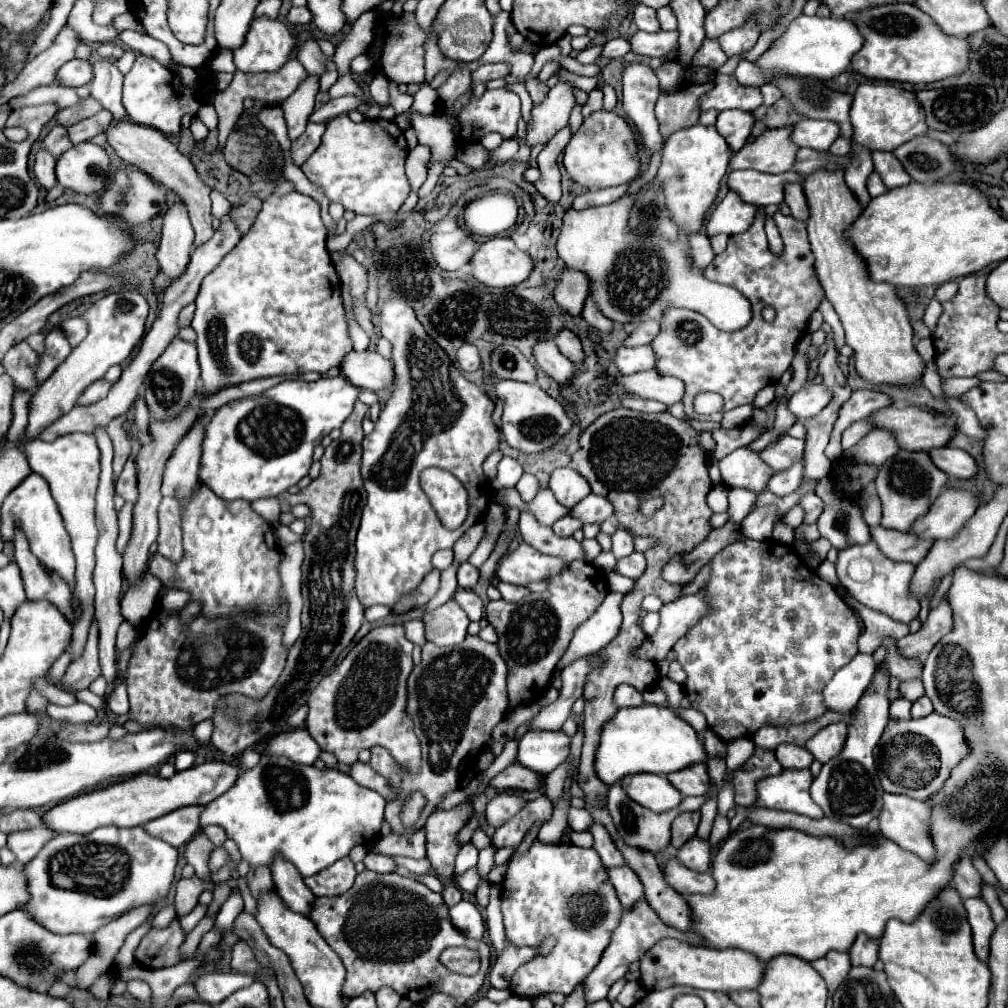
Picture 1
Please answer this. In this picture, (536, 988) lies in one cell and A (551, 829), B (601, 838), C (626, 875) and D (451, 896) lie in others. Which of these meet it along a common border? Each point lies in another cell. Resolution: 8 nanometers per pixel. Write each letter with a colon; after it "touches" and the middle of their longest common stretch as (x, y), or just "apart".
A: touches (547, 843)
B: touches (599, 857)
C: touches (615, 889)
D: apart

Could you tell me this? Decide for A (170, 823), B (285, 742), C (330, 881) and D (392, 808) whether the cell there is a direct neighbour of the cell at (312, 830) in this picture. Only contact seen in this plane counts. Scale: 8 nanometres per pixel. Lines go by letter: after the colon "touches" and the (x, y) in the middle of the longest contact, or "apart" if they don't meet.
A: touches (200, 816)
B: touches (287, 759)
C: touches (326, 867)
D: touches (384, 810)

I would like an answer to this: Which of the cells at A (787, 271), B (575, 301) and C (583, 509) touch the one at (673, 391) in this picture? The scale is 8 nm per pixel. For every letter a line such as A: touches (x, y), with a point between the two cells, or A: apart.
A: touches (675, 377)
B: apart
C: apart

